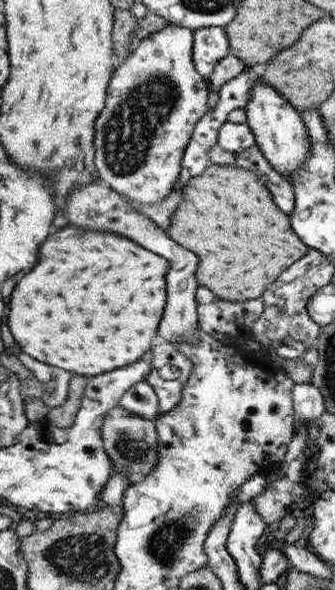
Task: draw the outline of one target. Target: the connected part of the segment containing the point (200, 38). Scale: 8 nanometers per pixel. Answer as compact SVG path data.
M224 27L194 29L194 63L200 75L208 79L216 64L231 54L231 43Z

